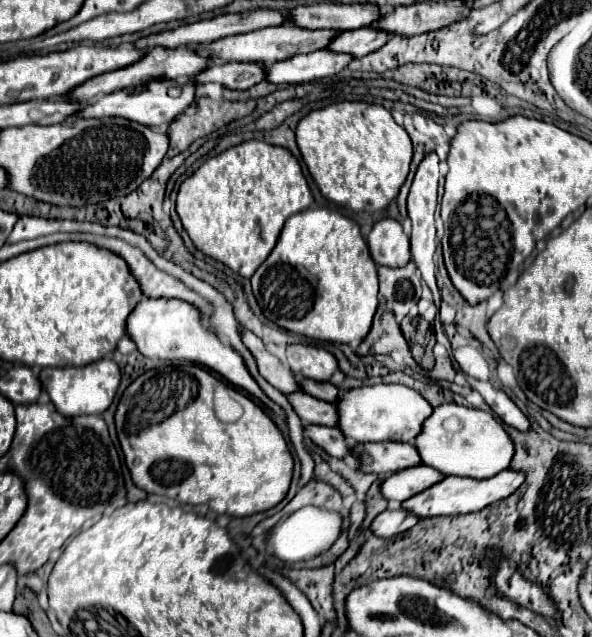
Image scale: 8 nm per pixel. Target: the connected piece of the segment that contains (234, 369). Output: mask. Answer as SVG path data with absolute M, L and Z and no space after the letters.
M144 297L132 309L132 315L128 315L126 333L130 335L130 339L136 343L136 347L140 349L140 353L144 357L150 357L150 359L186 359L186 361L206 365L212 371L220 373L232 385L248 391L250 395L260 399L266 407L274 409L274 403L262 393L258 383L250 377L248 369L244 367L242 357L236 355L236 351L232 347L220 343L220 339L212 331L202 327L200 313L190 303L178 301L178 299L164 299L164 297L162 299Z

